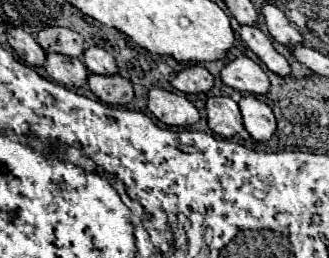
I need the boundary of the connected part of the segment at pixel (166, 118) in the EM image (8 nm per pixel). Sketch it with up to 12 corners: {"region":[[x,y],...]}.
{"region":[[164,89],[148,93],[148,109],[170,127],[200,119],[194,103]]}

